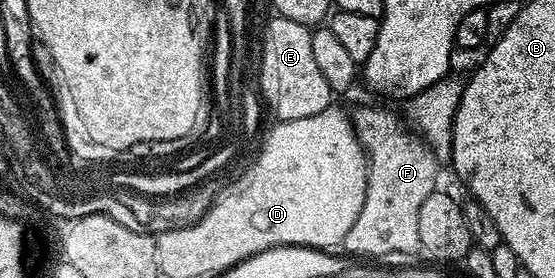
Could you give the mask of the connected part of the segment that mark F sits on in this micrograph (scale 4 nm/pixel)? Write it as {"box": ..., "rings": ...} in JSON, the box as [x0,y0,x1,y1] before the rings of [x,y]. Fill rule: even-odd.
{"box":[343,105,437,259],"rings":[[[360,105],[351,110],[350,120],[361,147],[370,156],[362,211],[358,211],[354,227],[350,227],[344,236],[343,252],[353,258],[360,257],[356,259],[378,259],[374,257],[388,257],[391,253],[419,254],[418,210],[437,188],[436,154],[419,133],[405,124],[402,117],[400,122],[398,114],[380,105]]]}

